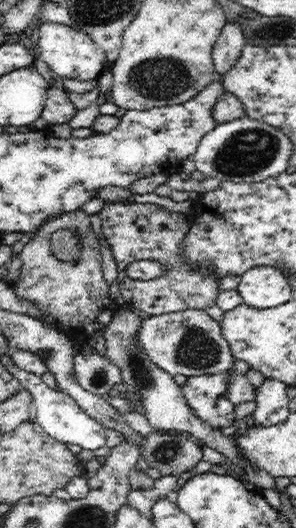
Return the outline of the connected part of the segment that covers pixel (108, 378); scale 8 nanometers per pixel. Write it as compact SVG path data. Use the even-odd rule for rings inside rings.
M77 351L73 367L77 381L82 388L99 397L113 393L114 384L123 384L120 369L110 362L107 356L94 354L85 356Z

